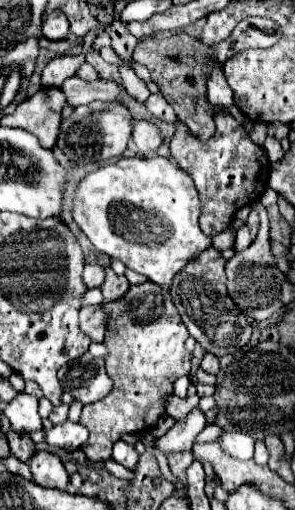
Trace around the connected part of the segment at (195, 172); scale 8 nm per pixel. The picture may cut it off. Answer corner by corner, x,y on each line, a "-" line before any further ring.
225,110
215,114
217,132
207,142
193,138
183,122
175,122
175,136
171,138
171,156
193,178
201,198
201,230
207,236
219,234
231,216
249,202
255,202
267,186
269,160
261,146
257,146
245,128

